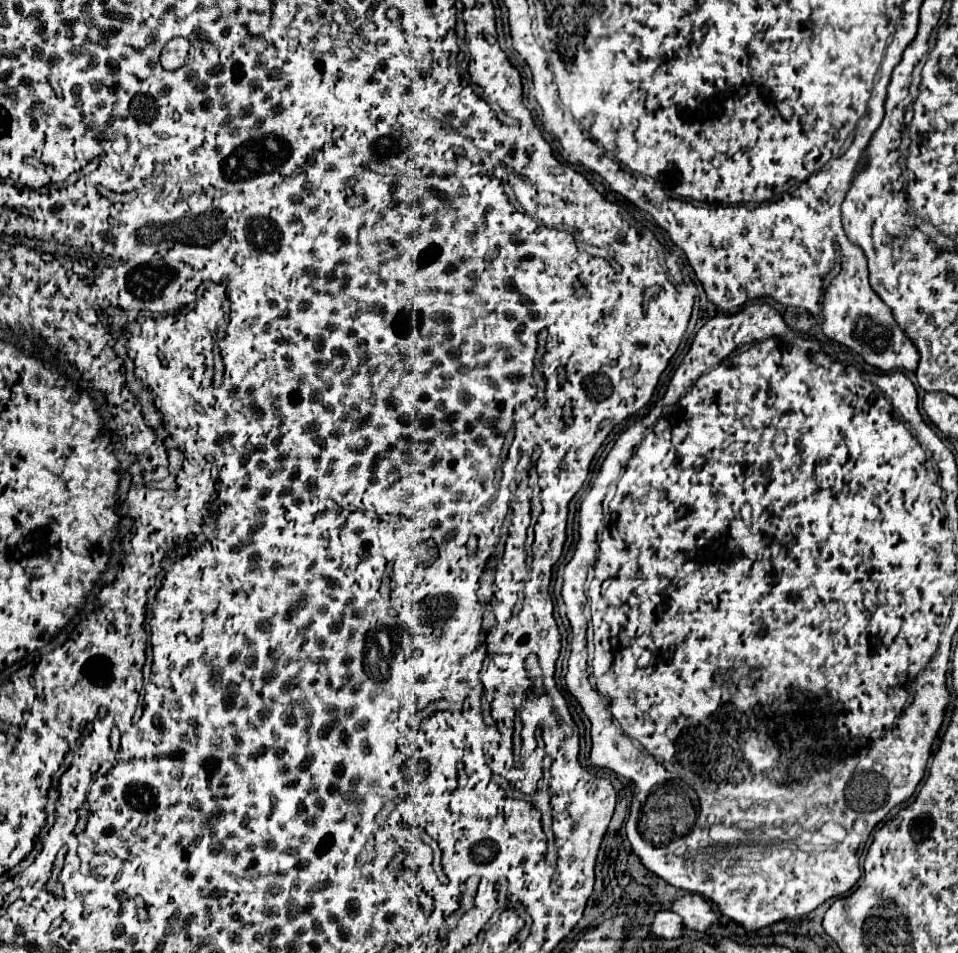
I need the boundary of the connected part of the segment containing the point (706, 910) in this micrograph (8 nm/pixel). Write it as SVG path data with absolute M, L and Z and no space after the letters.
M686 894L676 898L670 910L682 918L684 926L700 930L700 932L708 930L708 926L718 920L716 912L712 912L710 904L700 894Z

